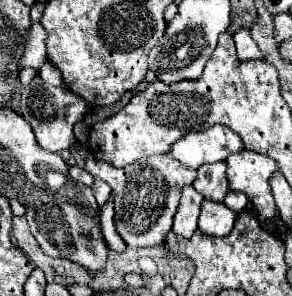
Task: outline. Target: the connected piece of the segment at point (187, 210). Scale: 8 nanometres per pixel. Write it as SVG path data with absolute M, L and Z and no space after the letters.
M184 187L180 207L174 215L174 227L172 231L184 239L190 239L194 231L198 229L198 215L200 215L200 205L204 201L204 195L194 191L194 187Z

